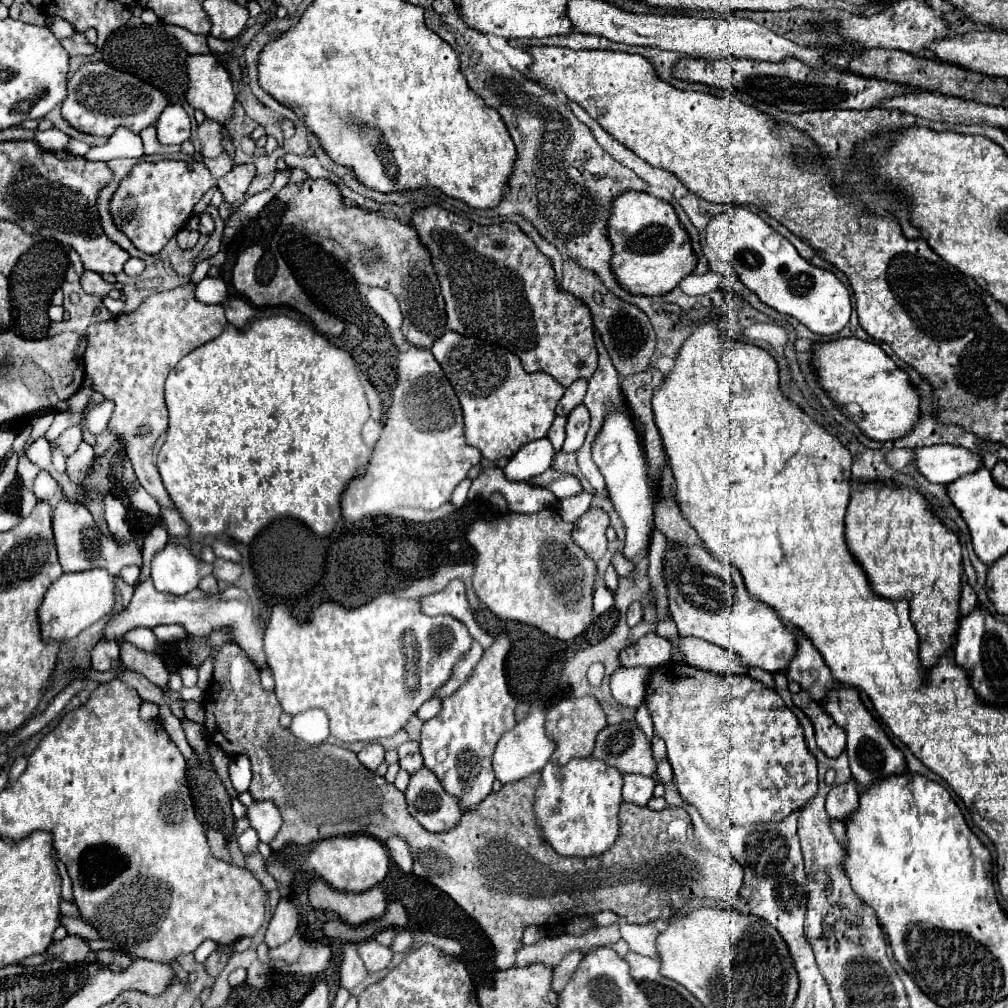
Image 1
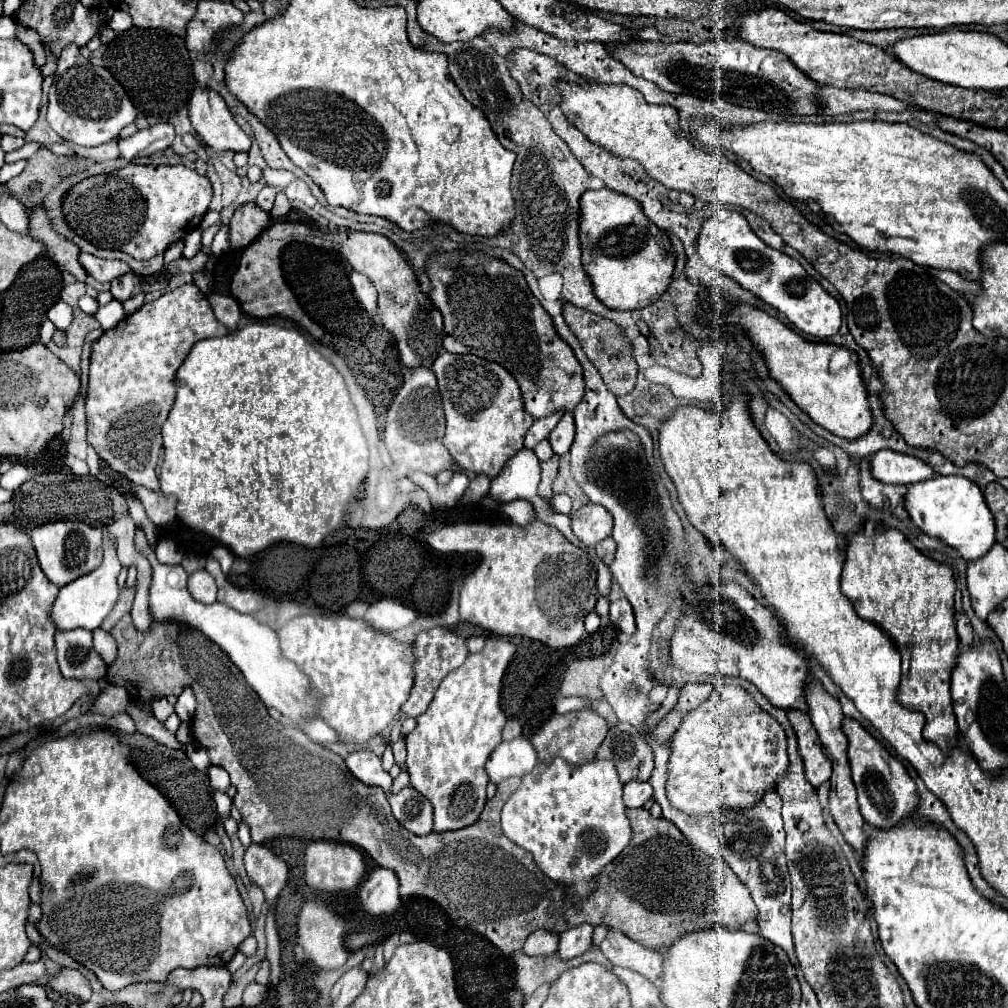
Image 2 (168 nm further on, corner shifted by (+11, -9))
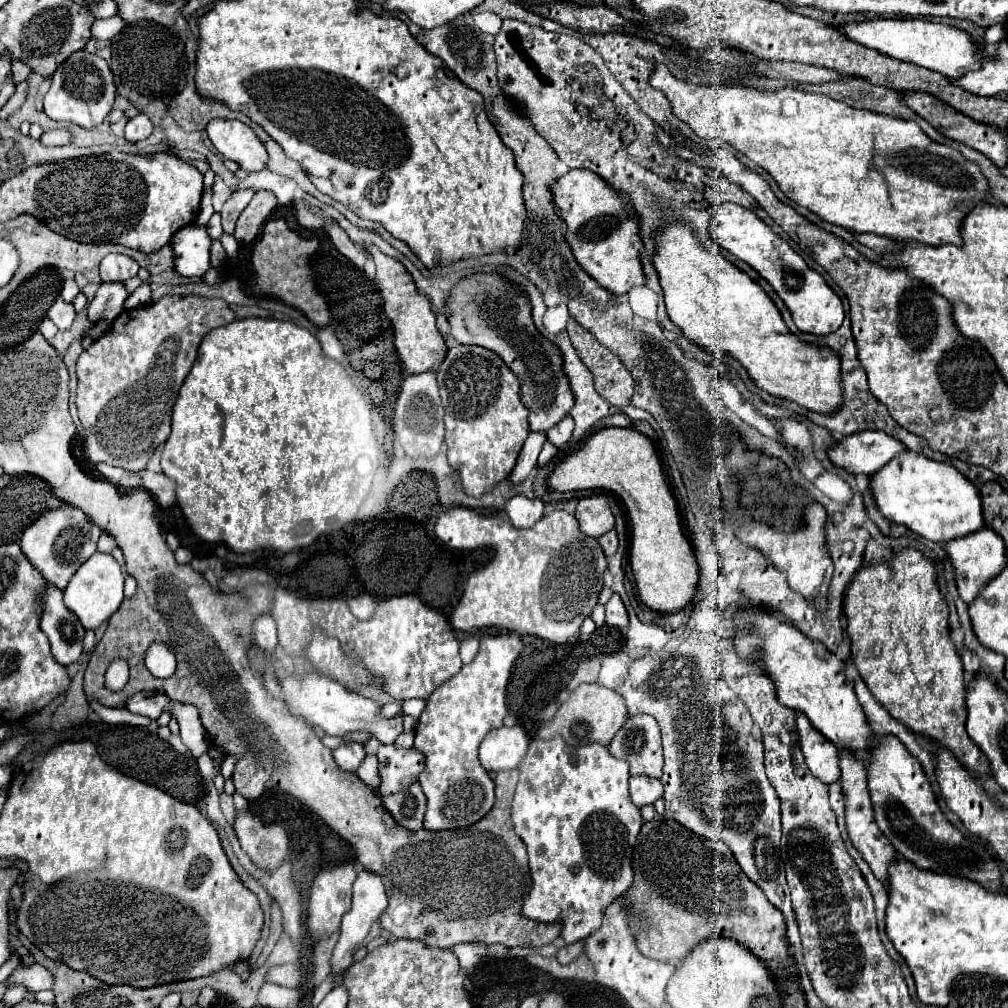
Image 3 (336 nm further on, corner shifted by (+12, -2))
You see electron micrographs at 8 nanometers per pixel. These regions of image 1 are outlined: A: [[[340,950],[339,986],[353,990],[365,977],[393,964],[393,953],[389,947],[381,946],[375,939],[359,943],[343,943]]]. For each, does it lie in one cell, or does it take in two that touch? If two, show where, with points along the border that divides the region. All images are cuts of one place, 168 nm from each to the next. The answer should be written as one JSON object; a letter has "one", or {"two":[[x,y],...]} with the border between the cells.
{"A":{"two":[[357,943],[356,950],[368,973]]}}

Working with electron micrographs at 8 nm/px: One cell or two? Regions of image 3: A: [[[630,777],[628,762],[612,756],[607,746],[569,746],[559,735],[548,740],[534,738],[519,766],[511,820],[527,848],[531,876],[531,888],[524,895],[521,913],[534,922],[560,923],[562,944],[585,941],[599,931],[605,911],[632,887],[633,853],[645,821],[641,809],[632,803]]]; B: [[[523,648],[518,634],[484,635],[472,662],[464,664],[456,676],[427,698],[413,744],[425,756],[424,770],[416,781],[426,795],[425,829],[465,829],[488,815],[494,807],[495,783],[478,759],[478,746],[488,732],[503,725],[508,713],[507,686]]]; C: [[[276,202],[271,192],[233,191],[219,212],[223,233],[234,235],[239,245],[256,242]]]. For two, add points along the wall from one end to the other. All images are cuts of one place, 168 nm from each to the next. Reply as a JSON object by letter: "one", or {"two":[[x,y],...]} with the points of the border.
{"A":"one","B":"one","C":{"two":[[253,194],[250,201],[239,214],[233,234]]}}

